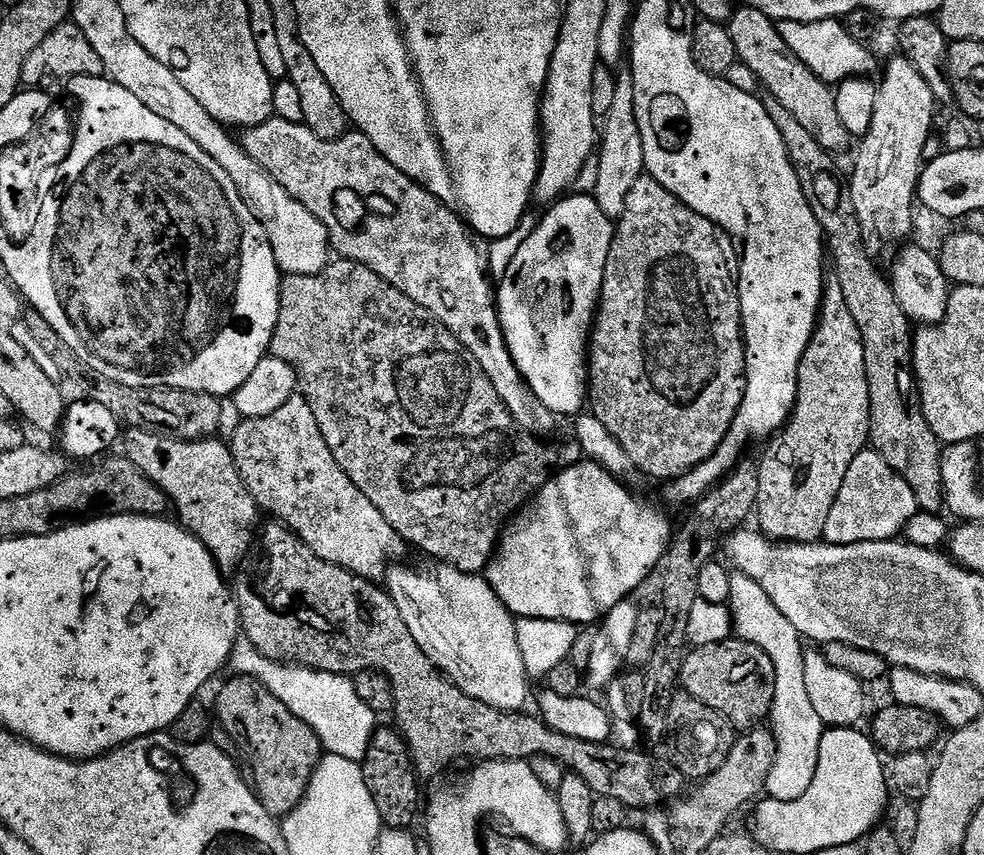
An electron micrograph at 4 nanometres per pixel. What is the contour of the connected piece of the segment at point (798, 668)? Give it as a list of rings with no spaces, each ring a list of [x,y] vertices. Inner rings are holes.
[[[733,571],[730,574],[731,598],[728,606],[699,600],[694,604],[690,620],[688,641],[693,647],[713,645],[731,637],[732,620],[735,635],[766,650],[774,662],[778,699],[774,702],[769,716],[772,732],[776,740],[774,767],[767,779],[767,795],[778,801],[794,801],[806,794],[818,766],[818,754],[821,750],[821,738],[826,725],[815,713],[807,693],[805,674],[805,647],[800,632],[787,621],[778,606],[771,601],[760,583],[755,582],[744,572]],[[730,612],[732,612],[732,618]]]

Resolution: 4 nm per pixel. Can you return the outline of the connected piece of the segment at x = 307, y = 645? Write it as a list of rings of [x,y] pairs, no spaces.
[[[268,522],[268,525],[266,524],[262,528],[262,544],[264,540],[264,548],[268,551],[268,576],[262,577],[257,584],[251,584],[250,581],[244,580],[240,585],[235,585],[234,588],[234,599],[236,605],[240,608],[240,627],[243,639],[250,641],[263,656],[271,660],[277,660],[280,664],[299,664],[301,668],[313,668],[319,672],[329,672],[330,674],[338,674],[339,676],[347,676],[349,678],[355,676],[358,672],[382,673],[392,683],[394,702],[396,703],[394,709],[396,721],[394,721],[394,724],[408,744],[408,752],[412,756],[412,765],[416,769],[418,777],[424,780],[425,778],[432,780],[435,776],[442,775],[451,764],[456,764],[459,760],[472,760],[471,762],[483,762],[485,760],[523,760],[528,762],[534,756],[548,756],[550,759],[556,760],[571,775],[582,778],[582,782],[586,782],[586,786],[590,786],[590,790],[596,793],[597,796],[615,798],[616,801],[625,804],[629,810],[636,810],[636,808],[655,810],[685,795],[686,787],[684,788],[684,784],[686,785],[686,777],[671,762],[664,761],[663,764],[662,761],[655,760],[654,757],[647,756],[644,752],[635,752],[632,748],[611,748],[611,743],[608,742],[603,744],[582,742],[578,738],[570,738],[566,734],[553,732],[551,728],[544,725],[539,715],[532,714],[532,716],[524,716],[525,713],[523,711],[503,712],[494,706],[486,706],[486,702],[478,702],[474,698],[470,698],[461,688],[452,683],[447,676],[443,675],[440,669],[430,662],[430,658],[426,658],[422,646],[418,646],[418,642],[414,642],[414,634],[410,634],[410,626],[406,626],[406,622],[402,622],[402,614],[398,614],[398,606],[394,606],[391,596],[388,595],[387,591],[379,583],[356,576],[353,572],[346,570],[342,566],[327,564],[322,558],[318,558],[318,554],[314,554],[314,550],[310,550],[310,546],[306,546],[306,542],[299,540],[283,524],[279,522]]]

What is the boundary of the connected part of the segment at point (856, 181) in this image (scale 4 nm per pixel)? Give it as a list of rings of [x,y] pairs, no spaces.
[[[896,54],[885,66],[884,77],[878,80],[874,122],[859,141],[860,153],[856,156],[856,165],[850,175],[854,210],[858,210],[858,222],[873,253],[879,254],[891,244],[903,245],[912,235],[912,215],[918,200],[920,169],[925,165],[922,146],[934,135],[932,119],[936,116],[936,110],[936,98],[915,63],[903,54]]]

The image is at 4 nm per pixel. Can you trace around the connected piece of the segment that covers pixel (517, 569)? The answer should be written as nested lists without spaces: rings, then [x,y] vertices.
[[[585,459],[584,464],[572,464],[569,468],[561,467],[551,480],[547,480],[541,486],[539,492],[512,517],[510,523],[500,534],[500,542],[496,545],[496,551],[492,553],[492,561],[486,569],[486,579],[488,585],[498,594],[498,598],[508,607],[508,611],[513,617],[524,617],[526,619],[552,619],[566,620],[571,624],[583,626],[583,624],[595,625],[604,619],[604,615],[614,606],[618,606],[623,600],[629,599],[644,584],[644,579],[652,571],[661,567],[662,561],[668,555],[668,545],[674,539],[674,527],[658,511],[652,510],[646,503],[640,502],[627,488],[627,483],[621,482],[612,473],[607,472],[601,464],[596,464],[593,460]]]

